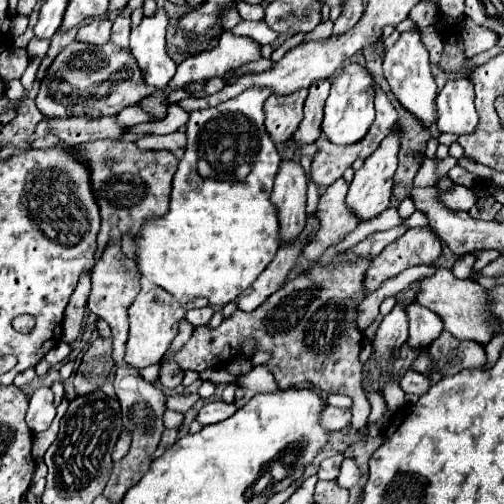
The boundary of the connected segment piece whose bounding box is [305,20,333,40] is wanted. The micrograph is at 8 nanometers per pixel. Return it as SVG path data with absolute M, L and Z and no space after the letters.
M327 20L327 22L321 22L311 34L307 34L305 40L321 40L321 38L327 38L331 32L333 32L333 22Z

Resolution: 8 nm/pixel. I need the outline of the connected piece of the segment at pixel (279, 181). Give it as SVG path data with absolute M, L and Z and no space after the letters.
M283 158L275 176L271 202L279 206L281 240L289 242L305 226L307 218L307 174L295 158Z

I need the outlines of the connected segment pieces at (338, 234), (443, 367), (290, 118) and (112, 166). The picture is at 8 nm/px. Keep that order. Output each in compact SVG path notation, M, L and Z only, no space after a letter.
M339 178L339 182L331 184L319 198L317 214L321 220L321 228L315 234L315 240L307 244L303 256L309 262L315 262L329 246L341 242L349 232L353 232L361 222L351 214L351 208L345 202L349 184Z
M443 334L427 348L433 368L441 376L453 376L465 368L481 368L487 362L485 348L475 340L457 340L455 336Z
M297 90L295 94L271 94L265 102L265 126L273 142L285 142L293 136L299 122L303 120L303 102L307 90Z
M97 140L71 148L73 154L79 156L89 170L91 190L101 210L101 238L97 238L95 252L95 262L99 262L99 254L103 254L109 240L109 232L113 228L119 228L121 232L127 232L131 238L135 238L143 228L145 218L167 214L171 180L179 160L167 150L145 152L139 150L135 144L121 140Z

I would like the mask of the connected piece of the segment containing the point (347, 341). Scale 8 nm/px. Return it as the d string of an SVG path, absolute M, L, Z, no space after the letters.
M355 258L341 262L333 266L329 264L313 264L309 270L297 274L293 280L289 280L281 290L271 294L261 306L257 306L253 312L235 310L233 316L225 318L221 326L209 328L209 326L197 326L193 330L193 336L189 342L177 350L171 360L179 364L181 370L195 370L203 372L205 368L217 368L219 364L231 360L233 356L243 352L243 344L247 340L253 340L253 354L257 352L269 352L271 358L267 362L269 372L275 376L275 382L279 388L291 388L299 384L311 384L327 394L347 394L353 399L351 425L361 429L367 423L371 406L366 398L363 386L361 386L361 362L359 352L363 346L363 334L355 326L355 310L357 304L363 300L363 288L365 288L365 272L371 266L371 258Z

